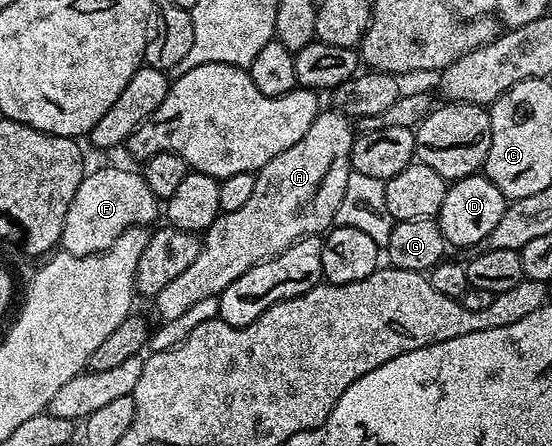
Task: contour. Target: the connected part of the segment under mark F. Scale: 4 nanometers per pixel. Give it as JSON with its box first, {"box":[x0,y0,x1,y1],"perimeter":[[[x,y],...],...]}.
{"box":[60,167,159,255],"perimeter":[[[121,167],[90,170],[75,189],[67,221],[63,221],[60,246],[66,255],[99,255],[106,251],[127,229],[149,225],[159,215],[159,201],[151,193],[144,174],[124,171]]]}

